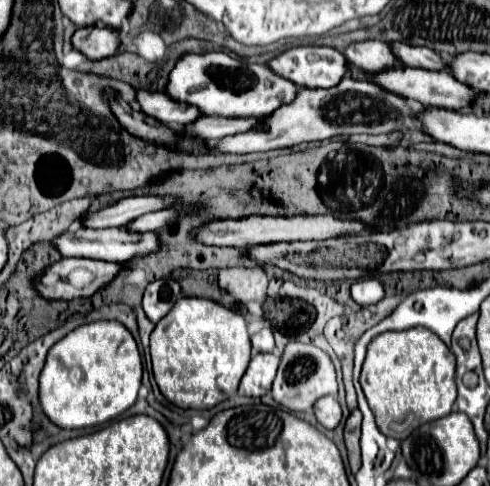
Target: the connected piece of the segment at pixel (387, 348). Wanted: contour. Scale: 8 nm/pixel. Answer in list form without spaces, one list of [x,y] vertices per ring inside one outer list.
[[[425,327],[381,333],[367,347],[359,383],[379,431],[385,437],[401,441],[419,425],[451,413],[451,405],[457,397],[455,355]]]

